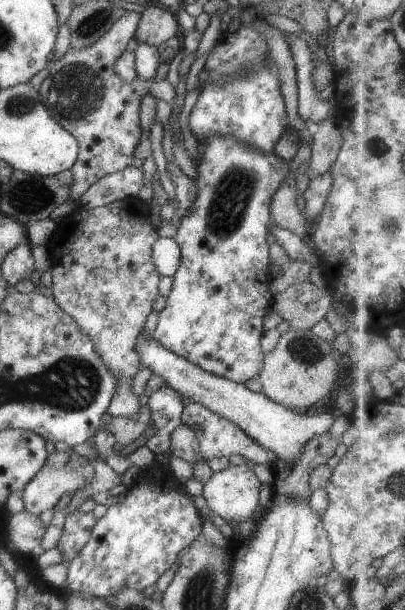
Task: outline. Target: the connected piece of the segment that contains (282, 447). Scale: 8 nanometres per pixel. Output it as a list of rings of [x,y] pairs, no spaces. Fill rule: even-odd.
[[[142,332],[138,335],[136,348],[140,361],[143,361],[153,374],[160,375],[182,397],[189,397],[208,407],[213,413],[236,423],[261,447],[267,451],[273,451],[277,458],[285,461],[288,469],[293,469],[301,459],[304,445],[315,435],[329,432],[336,420],[337,413],[319,413],[319,415],[307,416],[304,412],[291,412],[291,409],[274,402],[262,392],[249,390],[245,384],[207,373],[187,359],[180,358],[172,351],[166,350],[155,338],[142,337]]]

